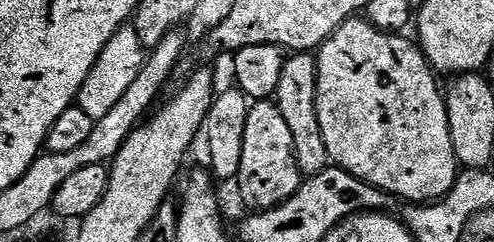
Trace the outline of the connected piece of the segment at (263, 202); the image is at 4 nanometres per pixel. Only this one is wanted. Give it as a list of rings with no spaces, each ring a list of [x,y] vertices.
[[[255,102],[248,113],[248,126],[244,129],[244,157],[240,157],[240,169],[236,176],[243,201],[251,203],[254,209],[275,207],[296,193],[303,178],[296,165],[292,129],[288,129],[284,113],[280,113],[277,102]]]

